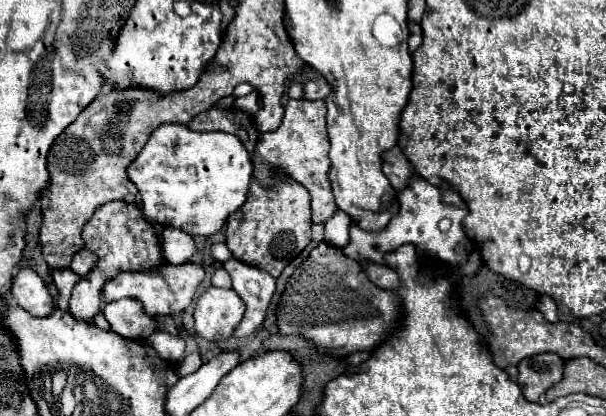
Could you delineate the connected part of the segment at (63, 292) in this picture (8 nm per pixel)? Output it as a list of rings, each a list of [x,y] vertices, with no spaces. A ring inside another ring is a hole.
[[[69,267],[67,269],[53,269],[53,281],[55,281],[57,289],[59,289],[59,303],[57,305],[61,307],[61,310],[68,310],[71,289],[73,289],[73,285],[79,279],[83,279],[83,277],[81,275],[75,275],[75,271],[71,271]]]

